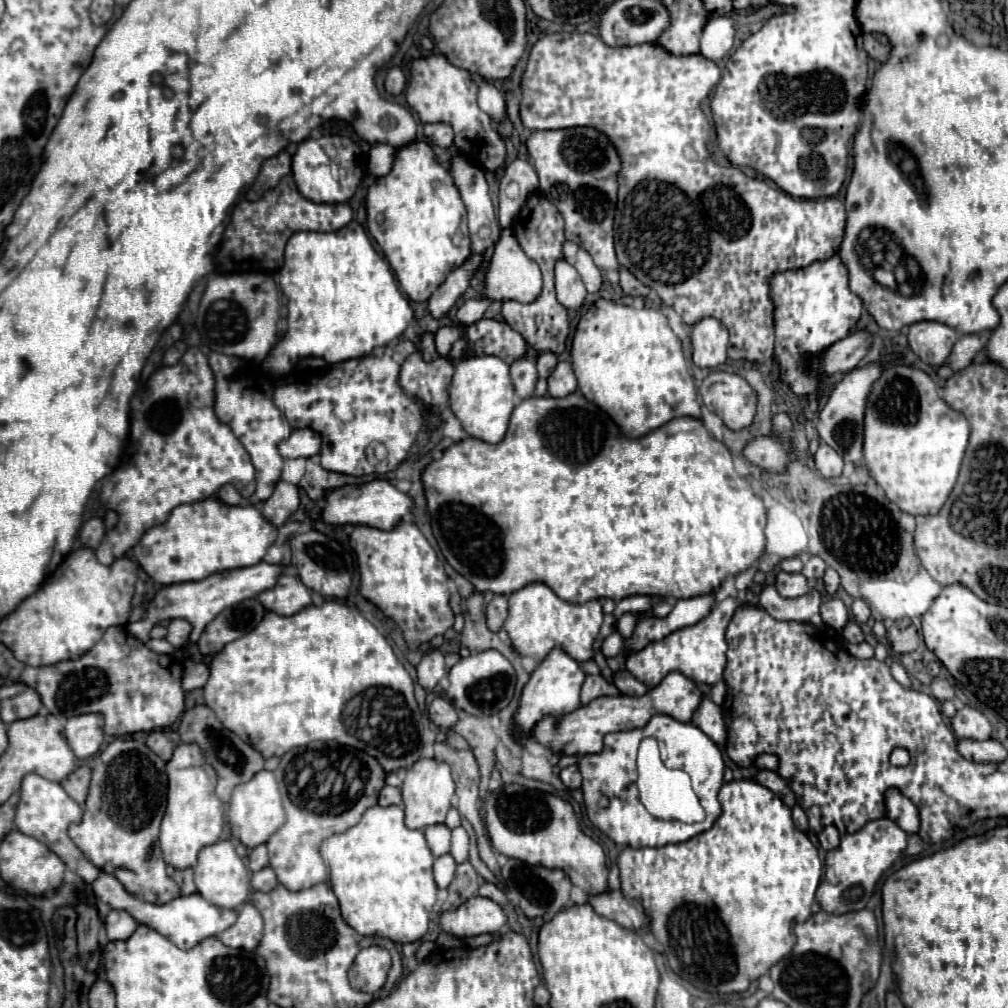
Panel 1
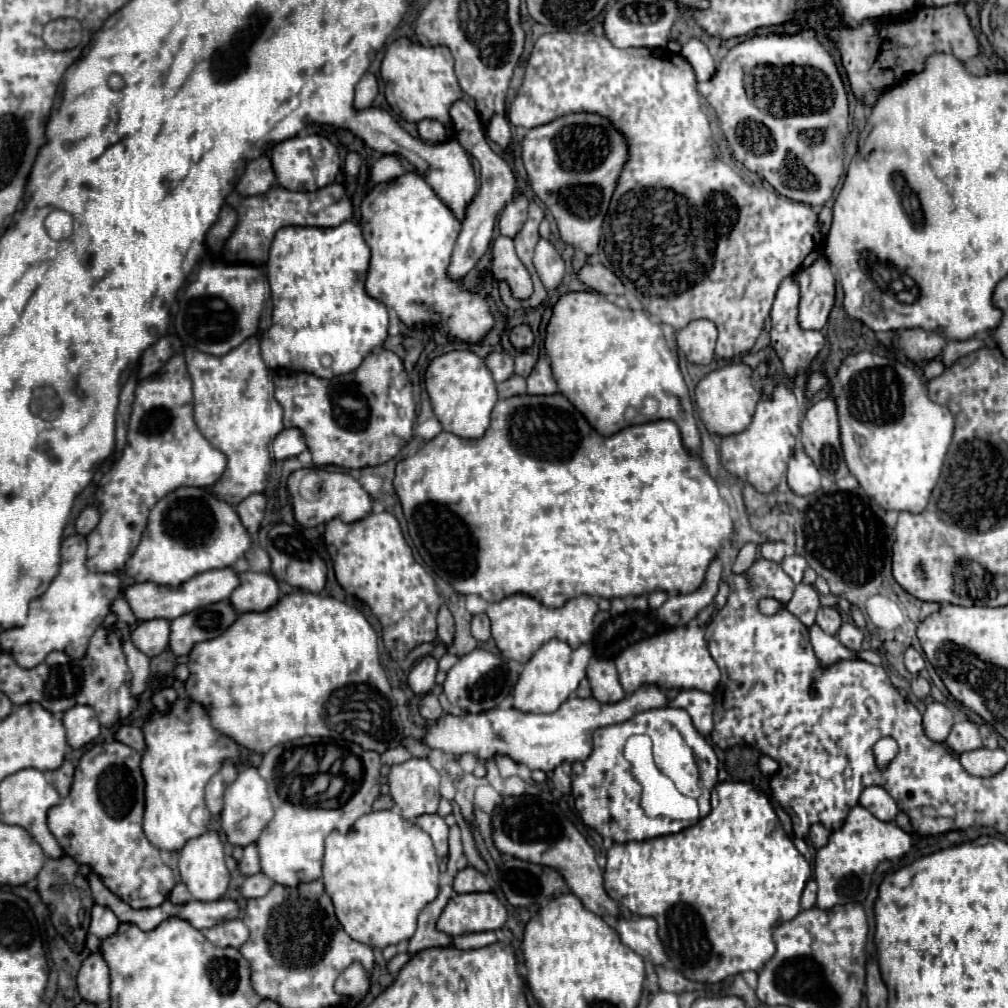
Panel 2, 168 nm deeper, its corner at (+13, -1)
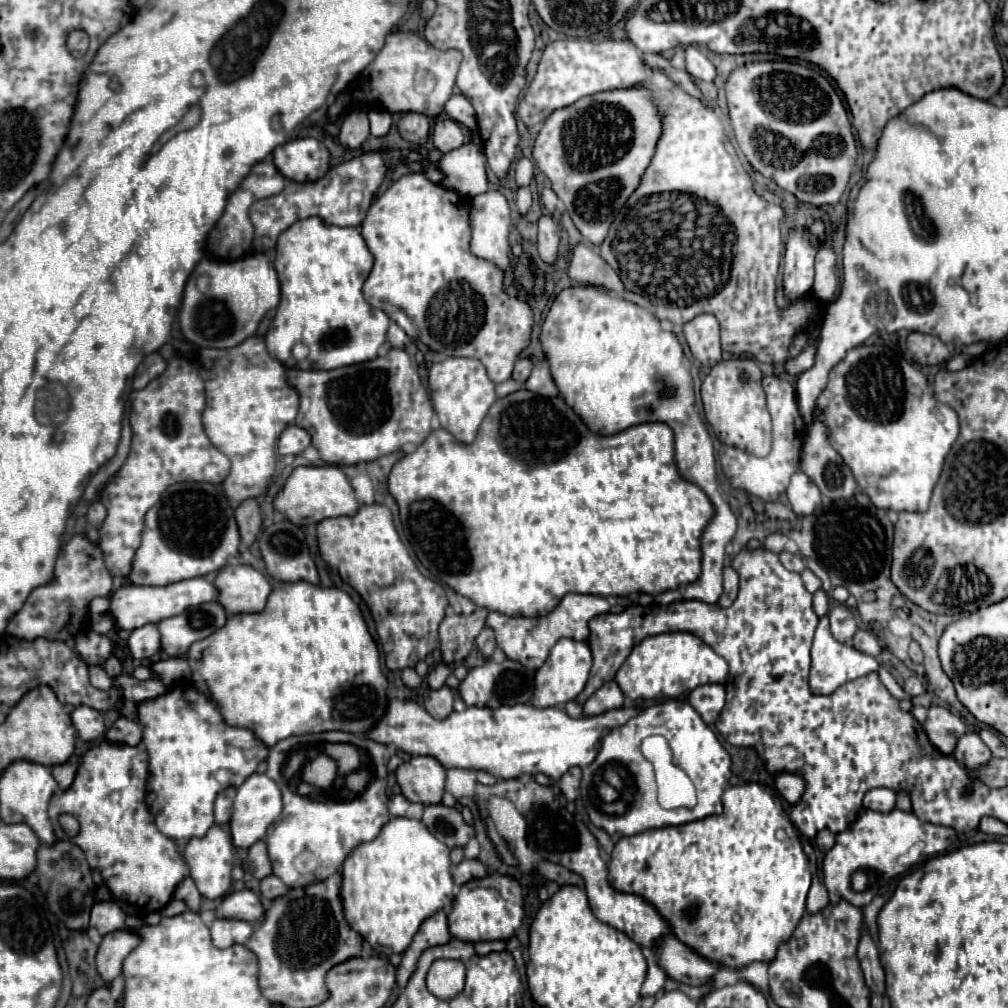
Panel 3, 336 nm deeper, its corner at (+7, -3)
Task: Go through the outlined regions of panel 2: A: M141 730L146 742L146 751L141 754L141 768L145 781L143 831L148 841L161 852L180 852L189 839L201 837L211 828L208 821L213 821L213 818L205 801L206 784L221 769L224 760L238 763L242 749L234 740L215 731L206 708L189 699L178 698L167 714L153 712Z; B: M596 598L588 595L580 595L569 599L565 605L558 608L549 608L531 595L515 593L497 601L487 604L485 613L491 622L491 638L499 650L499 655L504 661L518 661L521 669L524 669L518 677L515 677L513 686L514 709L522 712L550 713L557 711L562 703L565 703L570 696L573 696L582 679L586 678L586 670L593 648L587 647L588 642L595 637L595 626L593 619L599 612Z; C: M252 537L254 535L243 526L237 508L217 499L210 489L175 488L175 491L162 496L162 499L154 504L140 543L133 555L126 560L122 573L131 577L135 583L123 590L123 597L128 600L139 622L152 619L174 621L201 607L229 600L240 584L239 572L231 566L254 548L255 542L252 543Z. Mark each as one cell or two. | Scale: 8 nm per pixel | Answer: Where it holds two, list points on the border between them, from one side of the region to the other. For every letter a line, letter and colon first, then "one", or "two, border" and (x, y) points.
A: one
B: two, border (586, 644), (573, 647), (563, 640), (551, 638), (544, 642), (525, 663), (520, 665)
C: two, border (230, 567), (226, 566), (202, 571), (176, 586), (150, 581), (135, 582)

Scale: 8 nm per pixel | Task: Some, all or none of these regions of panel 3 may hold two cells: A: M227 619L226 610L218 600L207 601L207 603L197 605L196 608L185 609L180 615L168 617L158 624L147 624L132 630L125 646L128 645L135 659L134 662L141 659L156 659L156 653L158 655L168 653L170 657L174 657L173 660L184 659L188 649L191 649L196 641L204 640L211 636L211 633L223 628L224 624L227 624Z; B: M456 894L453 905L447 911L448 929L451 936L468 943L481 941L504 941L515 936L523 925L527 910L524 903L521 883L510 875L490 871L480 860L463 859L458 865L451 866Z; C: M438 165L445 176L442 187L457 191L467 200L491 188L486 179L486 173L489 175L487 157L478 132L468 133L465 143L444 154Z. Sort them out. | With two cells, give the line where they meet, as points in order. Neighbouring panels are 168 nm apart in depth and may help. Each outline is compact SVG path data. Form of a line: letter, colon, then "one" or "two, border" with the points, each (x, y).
A: two, border (157, 624), (156, 628), (159, 634), (161, 652)
B: two, border (489, 870), (484, 876), (471, 878), (457, 888)
C: one

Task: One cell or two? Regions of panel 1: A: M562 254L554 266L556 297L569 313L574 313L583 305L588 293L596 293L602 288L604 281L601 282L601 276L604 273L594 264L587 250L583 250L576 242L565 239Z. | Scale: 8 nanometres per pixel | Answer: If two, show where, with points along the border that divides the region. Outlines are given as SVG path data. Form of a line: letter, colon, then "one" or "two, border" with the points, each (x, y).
A: two, border (561, 257), (564, 257), (575, 268), (580, 275), (584, 288), (588, 292)

